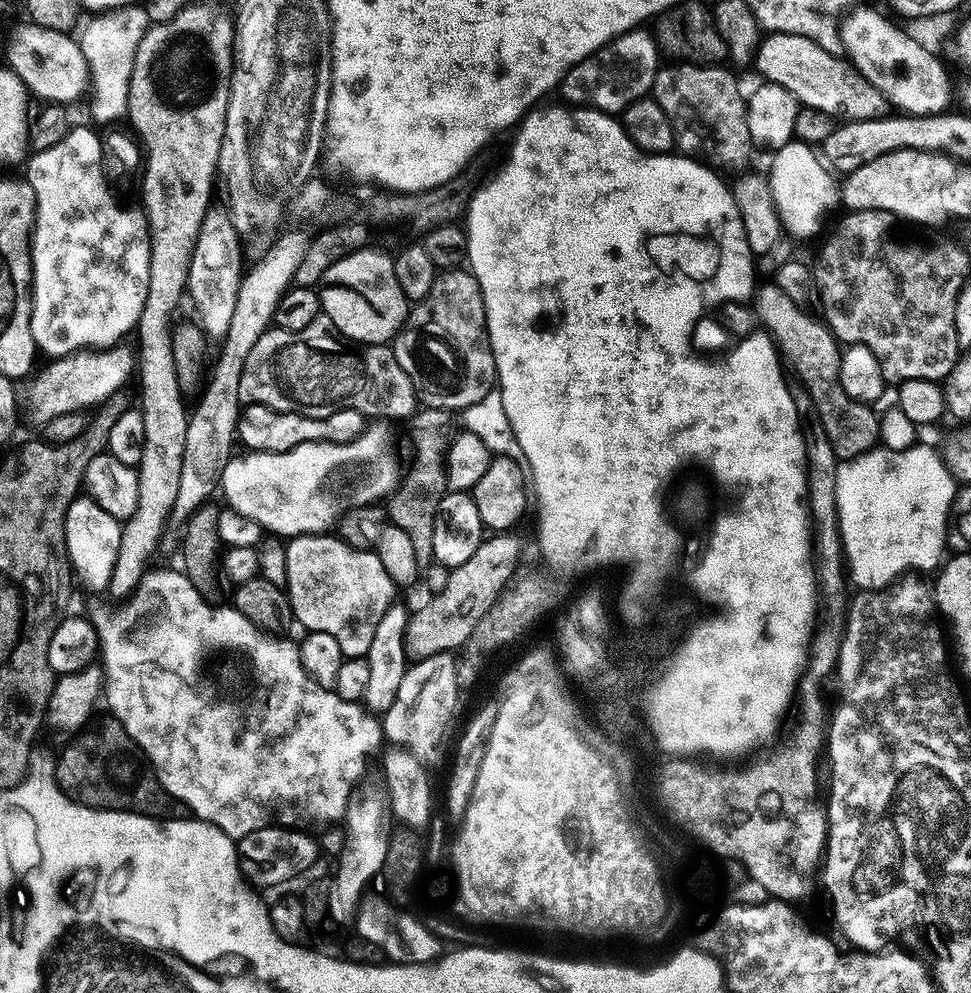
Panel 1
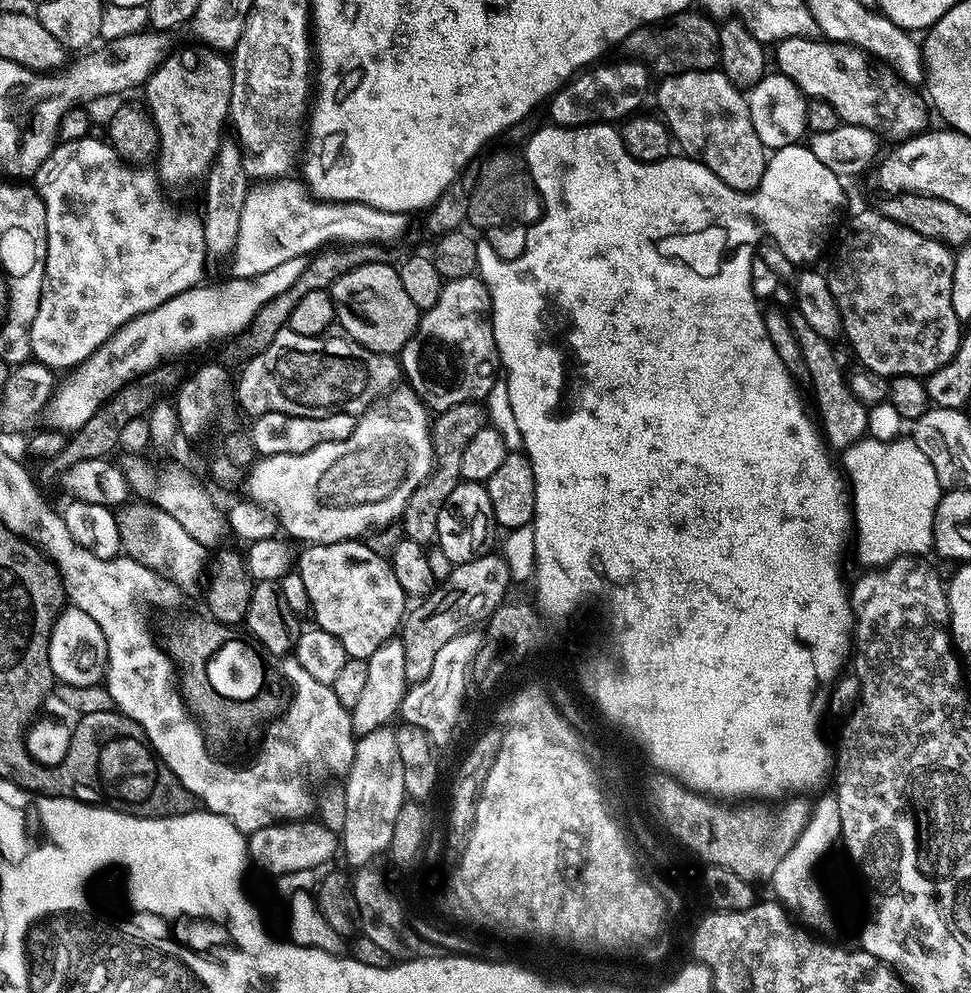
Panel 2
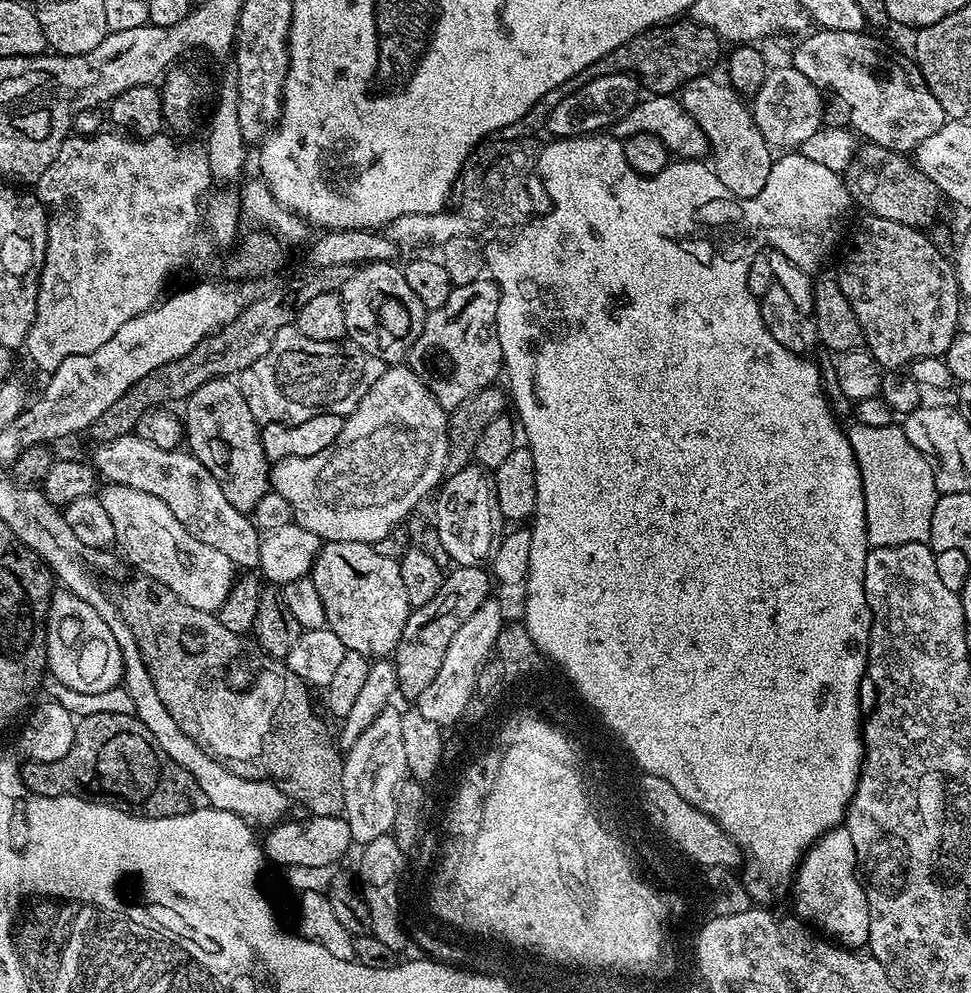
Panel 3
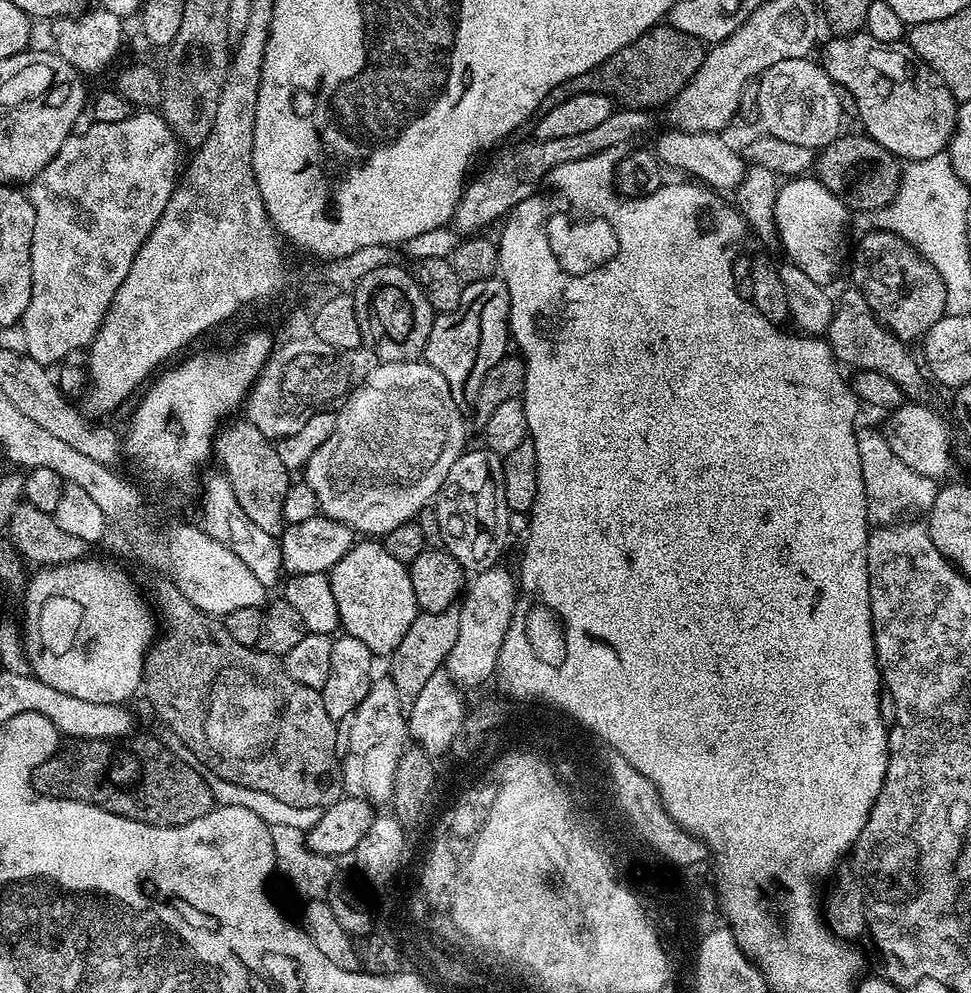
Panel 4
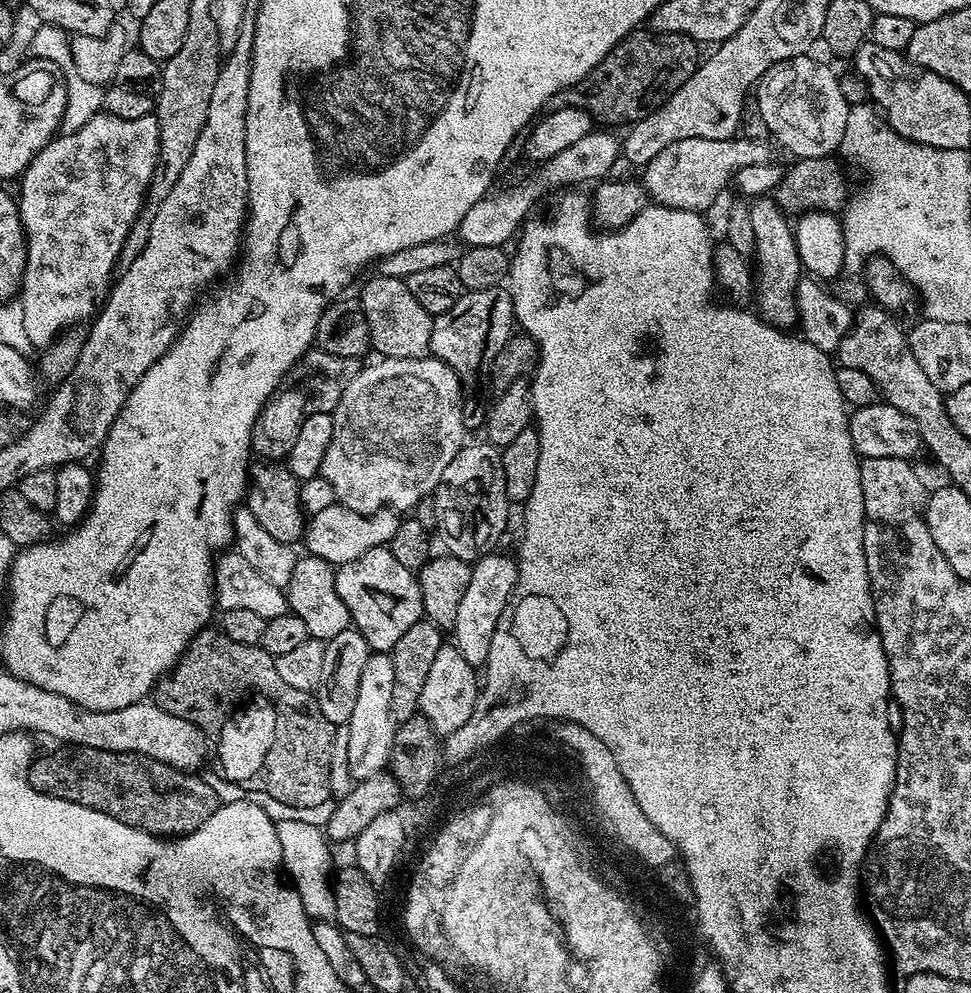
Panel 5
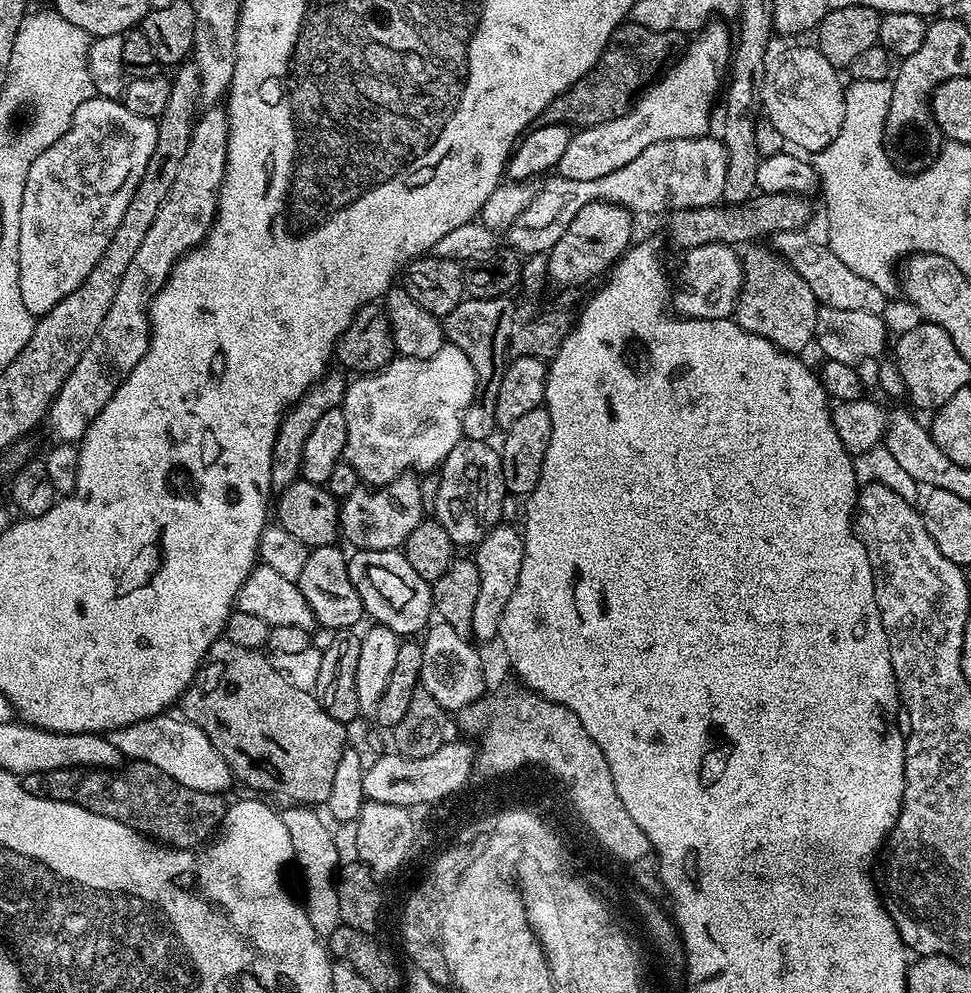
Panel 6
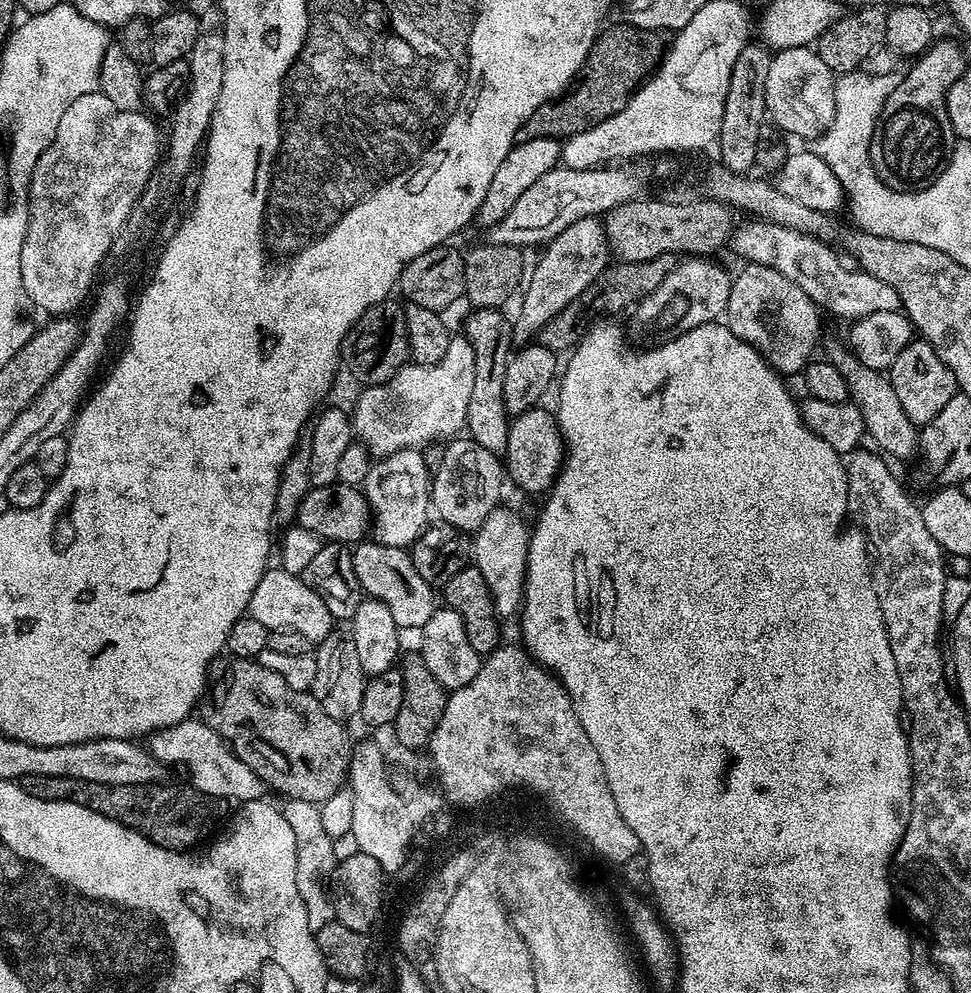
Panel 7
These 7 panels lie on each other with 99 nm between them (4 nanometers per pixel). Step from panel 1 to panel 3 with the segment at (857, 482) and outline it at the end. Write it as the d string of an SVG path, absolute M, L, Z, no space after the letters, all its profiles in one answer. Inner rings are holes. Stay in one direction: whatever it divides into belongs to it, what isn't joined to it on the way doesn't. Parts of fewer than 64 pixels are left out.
M857 422L852 426L847 429L848 441L860 467L869 545L889 548L910 542L925 543L938 499L936 474L928 457L908 441L903 427L868 426Z

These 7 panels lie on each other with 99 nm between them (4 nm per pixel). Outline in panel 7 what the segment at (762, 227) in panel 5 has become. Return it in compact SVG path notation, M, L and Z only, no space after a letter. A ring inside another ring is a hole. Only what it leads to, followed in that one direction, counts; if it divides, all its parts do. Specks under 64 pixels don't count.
M751 262L743 265L744 272L732 276L730 302L726 313L728 328L740 340L764 355L764 361L781 374L803 373L813 359L812 351L820 340L818 306L786 274Z

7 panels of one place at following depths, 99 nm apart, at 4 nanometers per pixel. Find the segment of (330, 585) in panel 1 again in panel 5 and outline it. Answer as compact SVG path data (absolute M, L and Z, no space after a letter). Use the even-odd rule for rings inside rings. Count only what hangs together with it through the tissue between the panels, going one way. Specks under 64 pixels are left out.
M387 547L372 548L354 558L354 562L336 568L336 585L346 610L352 616L357 632L366 638L369 649L376 654L391 653L392 648L424 616L422 590L417 573L402 566Z

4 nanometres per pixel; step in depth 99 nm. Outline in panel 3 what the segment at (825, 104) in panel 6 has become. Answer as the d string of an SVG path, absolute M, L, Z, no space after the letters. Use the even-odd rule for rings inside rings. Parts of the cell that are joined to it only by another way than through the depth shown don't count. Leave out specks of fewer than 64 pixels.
M785 66L776 69L773 67L767 73L750 107L758 130L768 145L776 150L792 150L822 127L825 103L821 89L816 88L814 82L806 78L806 74L798 74L796 68Z

